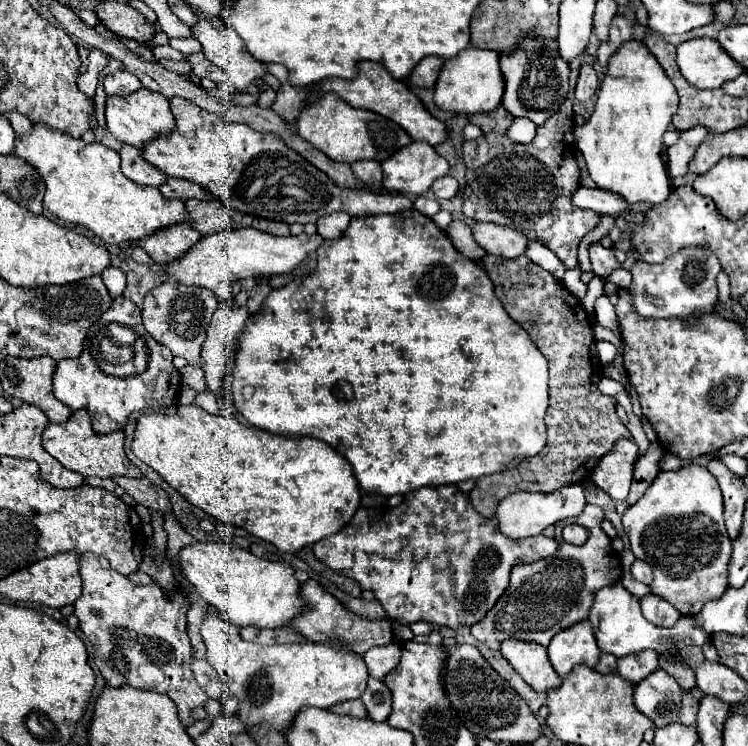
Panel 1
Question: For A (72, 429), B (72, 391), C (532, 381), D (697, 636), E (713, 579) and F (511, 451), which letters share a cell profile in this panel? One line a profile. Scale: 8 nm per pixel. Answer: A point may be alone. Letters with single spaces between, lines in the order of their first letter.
A
B
C F
D
E

